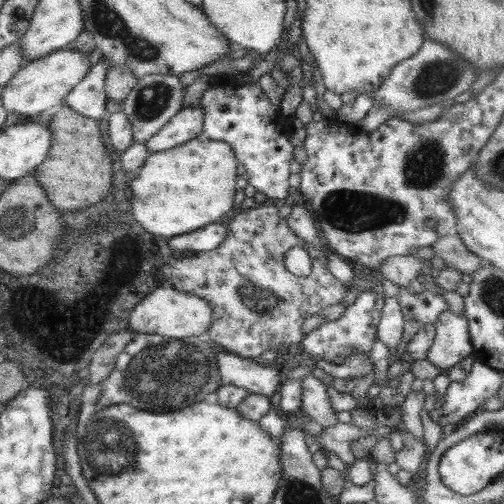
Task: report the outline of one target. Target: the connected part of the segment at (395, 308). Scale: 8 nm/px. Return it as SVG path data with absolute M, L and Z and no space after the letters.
M384 295L384 298L381 319L377 324L377 338L387 346L391 353L394 353L402 340L405 318L397 297Z

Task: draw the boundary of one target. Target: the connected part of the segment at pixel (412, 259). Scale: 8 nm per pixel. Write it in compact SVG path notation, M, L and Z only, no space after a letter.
M394 255L383 260L379 271L385 279L398 284L400 287L409 287L416 276L425 271L422 260L417 255Z

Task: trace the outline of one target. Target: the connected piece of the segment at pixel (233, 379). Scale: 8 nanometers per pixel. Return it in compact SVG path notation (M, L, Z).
M223 351L219 354L218 364L224 384L238 386L249 393L271 398L280 390L280 372L275 366L264 367L253 359Z

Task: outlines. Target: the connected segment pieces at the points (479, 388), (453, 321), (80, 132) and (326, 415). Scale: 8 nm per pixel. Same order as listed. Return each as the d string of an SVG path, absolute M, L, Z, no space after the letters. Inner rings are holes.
M475 361L472 371L462 382L451 382L441 408L430 413L429 418L438 428L458 425L468 414L481 410L486 401L498 393L503 382L498 370Z
M450 309L439 315L435 322L435 337L427 350L427 359L440 371L448 371L473 352L469 323L465 313L456 314Z
M65 103L50 116L53 149L35 177L46 187L61 211L90 208L110 196L114 186L114 160L106 150L100 124Z
M312 374L304 377L302 381L302 403L300 409L309 415L311 420L318 422L323 429L334 427L339 421L330 404L327 387L324 382Z

